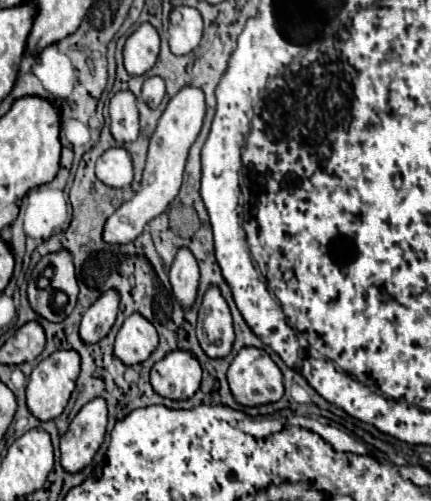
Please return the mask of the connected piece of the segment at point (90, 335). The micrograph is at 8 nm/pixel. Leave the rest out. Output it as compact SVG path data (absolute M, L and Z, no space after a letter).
M110 288L106 290L82 316L80 338L88 344L100 342L112 328L120 304L120 292Z

